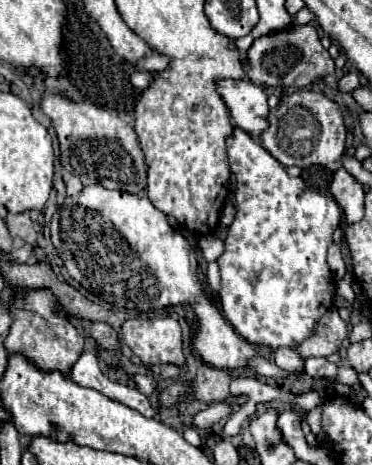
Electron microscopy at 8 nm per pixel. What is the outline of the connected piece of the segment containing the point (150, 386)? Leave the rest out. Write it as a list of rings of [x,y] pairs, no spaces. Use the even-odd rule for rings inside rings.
[[[129,375],[131,381],[135,383],[135,387],[145,393],[145,395],[151,395],[155,391],[155,381],[151,375]]]

